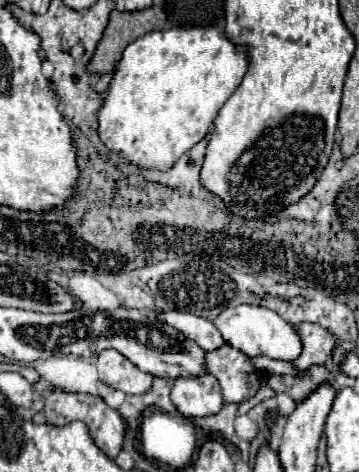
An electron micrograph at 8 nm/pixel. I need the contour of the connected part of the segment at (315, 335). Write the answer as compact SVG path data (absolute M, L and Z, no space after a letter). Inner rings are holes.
M301 323L297 327L297 335L303 343L301 355L293 361L297 371L305 371L311 365L321 365L333 353L333 335L315 323Z

